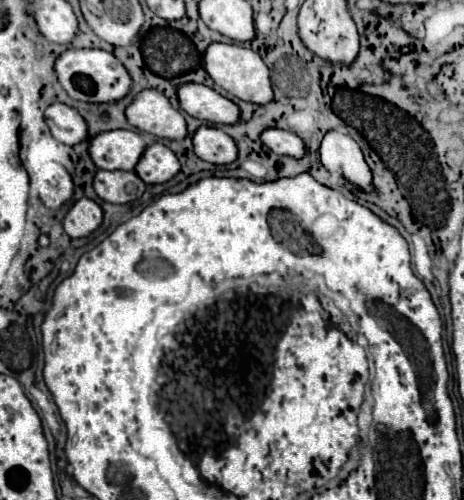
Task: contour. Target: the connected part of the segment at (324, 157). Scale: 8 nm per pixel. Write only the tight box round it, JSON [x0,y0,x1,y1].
[320,130,374,192]

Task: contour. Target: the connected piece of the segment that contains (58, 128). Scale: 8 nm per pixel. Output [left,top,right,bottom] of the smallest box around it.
[46,104,88,146]

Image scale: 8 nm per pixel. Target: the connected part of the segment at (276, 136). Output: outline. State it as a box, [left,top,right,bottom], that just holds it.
[262,128,306,160]

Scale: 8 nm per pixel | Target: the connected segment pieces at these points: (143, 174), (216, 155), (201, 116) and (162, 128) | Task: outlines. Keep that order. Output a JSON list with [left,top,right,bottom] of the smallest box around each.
[[134,144,180,184],[192,126,238,164],[178,84,238,124],[126,90,188,140]]

